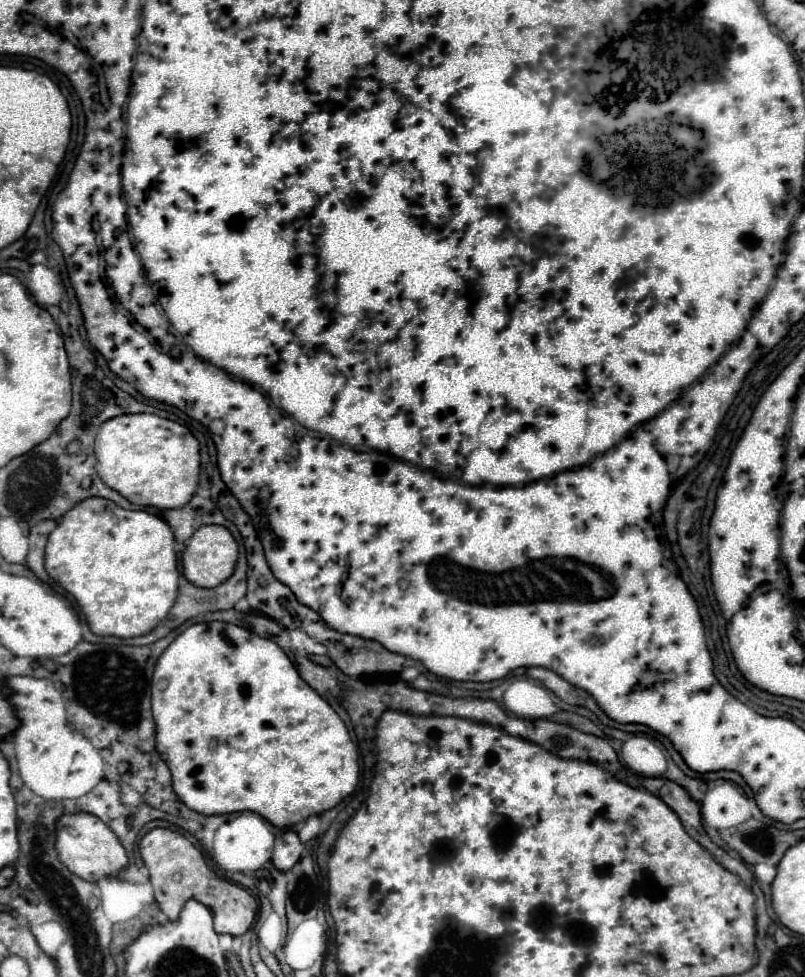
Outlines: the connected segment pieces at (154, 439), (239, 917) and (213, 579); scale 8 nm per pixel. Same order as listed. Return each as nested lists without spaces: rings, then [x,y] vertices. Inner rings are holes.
[[[123,414],[107,420],[95,438],[97,472],[101,480],[121,492],[131,504],[181,508],[199,484],[199,442],[189,428],[155,414]]]
[[[155,828],[147,832],[139,842],[139,854],[149,870],[151,884],[155,888],[155,900],[159,908],[167,914],[169,920],[177,920],[183,904],[189,898],[197,898],[213,912],[215,930],[219,934],[231,934],[241,936],[245,934],[257,914],[257,902],[251,894],[247,894],[241,886],[235,882],[229,882],[225,878],[219,878],[205,862],[203,854],[179,832],[167,830],[167,828]]]
[[[217,524],[201,526],[191,536],[191,540],[183,552],[183,574],[195,586],[215,588],[217,584],[225,582],[233,574],[235,564],[237,564],[237,556],[239,556],[239,546],[227,528],[217,526]]]

